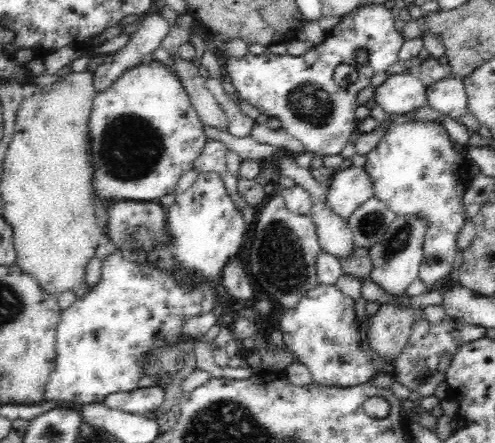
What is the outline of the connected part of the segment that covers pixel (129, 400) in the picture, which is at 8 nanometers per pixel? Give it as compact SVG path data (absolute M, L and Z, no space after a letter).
M160 386L138 388L127 392L118 392L112 396L106 396L103 402L108 408L136 415L153 415L157 408L164 402L165 390Z

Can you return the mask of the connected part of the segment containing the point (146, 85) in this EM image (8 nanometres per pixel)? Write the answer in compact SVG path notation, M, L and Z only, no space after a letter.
M153 60L125 70L106 90L96 91L93 98L89 119L93 194L101 198L107 208L107 204L116 199L156 201L174 193L181 176L195 168L194 162L209 142L204 128L182 81L170 67Z

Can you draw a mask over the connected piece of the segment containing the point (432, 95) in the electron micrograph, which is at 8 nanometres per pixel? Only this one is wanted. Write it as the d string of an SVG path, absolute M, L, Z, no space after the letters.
M446 76L426 85L426 101L442 115L456 121L469 112L468 93L460 77Z

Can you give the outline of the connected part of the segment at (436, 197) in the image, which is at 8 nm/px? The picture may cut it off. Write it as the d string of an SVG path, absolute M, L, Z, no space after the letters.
M404 122L404 124L390 124L382 141L371 152L365 155L366 173L373 183L373 192L376 198L388 205L392 212L398 215L420 215L426 219L428 230L424 234L423 260L417 274L427 287L436 284L451 272L457 248L457 236L469 220L462 211L462 198L471 181L470 166L462 155L456 153L454 142L442 124L438 122Z

